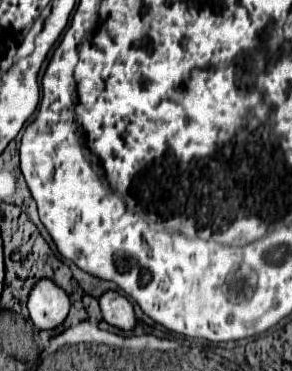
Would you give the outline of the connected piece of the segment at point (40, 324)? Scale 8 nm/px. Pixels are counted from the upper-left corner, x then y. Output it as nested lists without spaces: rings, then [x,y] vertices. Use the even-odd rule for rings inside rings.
[[[41,278],[29,292],[27,302],[31,322],[39,330],[57,328],[69,314],[69,296],[49,278]]]

